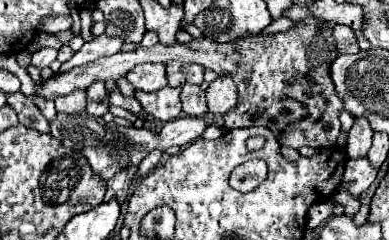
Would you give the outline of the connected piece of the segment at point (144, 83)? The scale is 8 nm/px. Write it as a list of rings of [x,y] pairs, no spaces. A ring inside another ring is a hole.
[[[161,62],[137,64],[125,78],[133,84],[135,90],[143,90],[143,92],[155,92],[155,90],[161,90],[163,86],[167,86],[165,64],[161,64]]]

